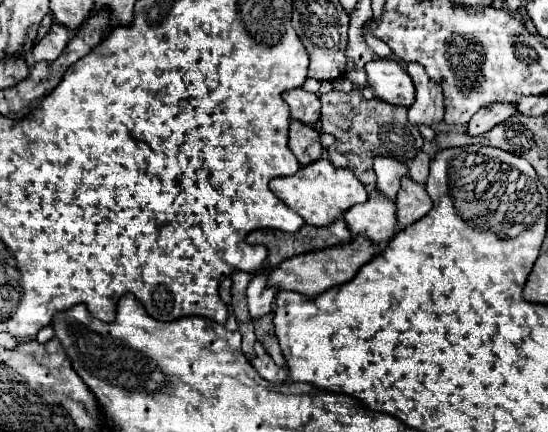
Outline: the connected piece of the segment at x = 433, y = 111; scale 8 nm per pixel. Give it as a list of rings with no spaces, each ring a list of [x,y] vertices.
[[[407,63],[407,73],[411,75],[415,85],[415,103],[409,107],[409,121],[413,125],[427,127],[441,123],[445,115],[445,105],[439,85],[431,81],[427,71],[419,63]]]

